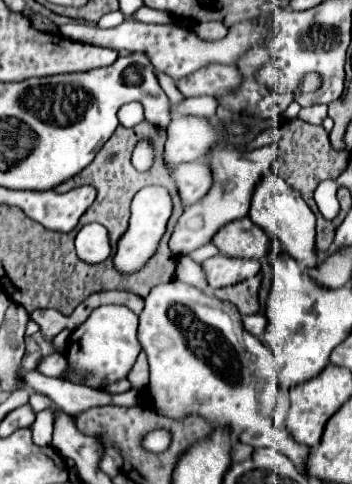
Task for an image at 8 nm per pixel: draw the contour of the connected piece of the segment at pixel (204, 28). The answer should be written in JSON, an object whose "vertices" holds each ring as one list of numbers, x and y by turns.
{"vertices":[[203,22,193,28,199,34,199,38,203,38,203,40,219,40,227,34,227,26,223,22]]}

